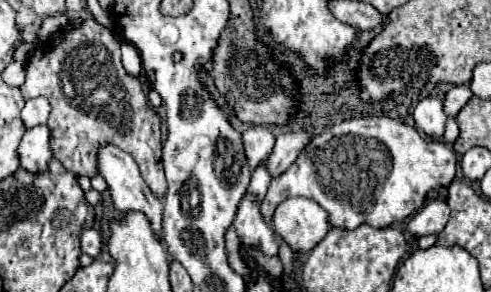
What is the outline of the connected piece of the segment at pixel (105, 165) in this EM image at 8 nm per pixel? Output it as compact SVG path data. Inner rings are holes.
M108 143L108 145L102 145L98 149L98 153L96 153L96 165L98 165L98 173L108 183L108 189L110 189L110 195L112 195L116 211L132 211L132 209L134 211L142 211L150 219L154 231L158 231L158 235L160 235L162 233L162 203L150 191L150 187L146 185L146 181L142 179L136 161L126 151L122 151L120 147Z

